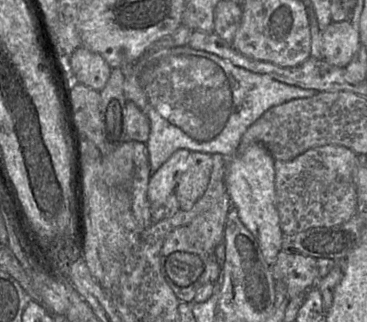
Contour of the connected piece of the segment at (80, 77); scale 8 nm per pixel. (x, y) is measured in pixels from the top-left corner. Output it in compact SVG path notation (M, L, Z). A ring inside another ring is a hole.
M83 46L77 48L69 58L72 78L97 92L103 90L109 80L111 67L97 53Z

